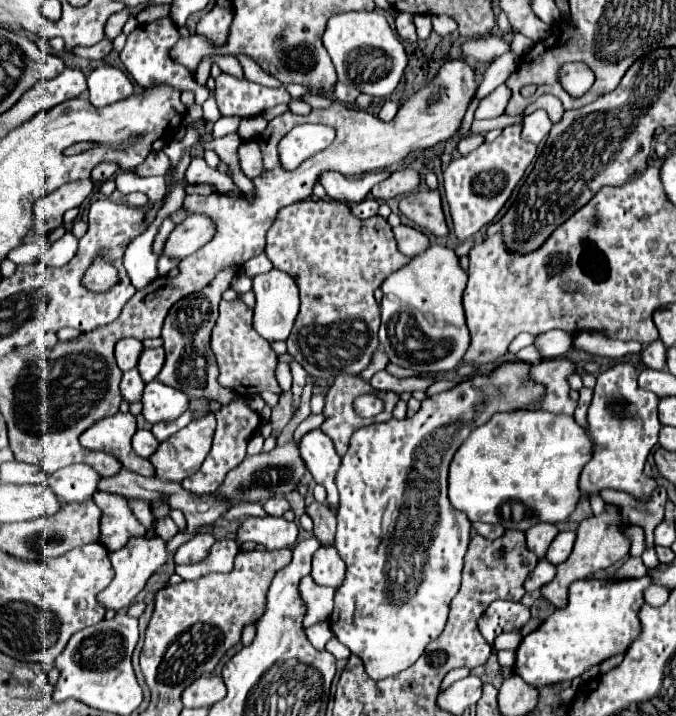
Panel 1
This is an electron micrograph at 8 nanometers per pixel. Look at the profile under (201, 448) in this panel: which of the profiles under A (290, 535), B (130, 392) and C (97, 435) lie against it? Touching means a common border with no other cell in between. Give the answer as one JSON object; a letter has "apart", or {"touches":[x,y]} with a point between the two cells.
{"A":"apart","B":"apart","C":{"touches":[153,467]}}

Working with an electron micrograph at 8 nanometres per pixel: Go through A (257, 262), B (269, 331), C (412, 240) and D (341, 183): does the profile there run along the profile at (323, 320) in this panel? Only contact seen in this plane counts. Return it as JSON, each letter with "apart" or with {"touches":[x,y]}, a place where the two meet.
{"A":{"touches":[269,259]},"B":{"touches":[298,296]},"C":{"touches":[398,247]},"D":{"touches":[342,201]}}

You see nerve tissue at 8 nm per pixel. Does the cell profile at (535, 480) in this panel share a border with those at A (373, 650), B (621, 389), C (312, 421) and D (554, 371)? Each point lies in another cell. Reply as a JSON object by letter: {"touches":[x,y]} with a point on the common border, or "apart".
{"A":{"touches":[457,450]},"B":{"touches":[587,462]},"C":"apart","D":{"touches":[550,411]}}

